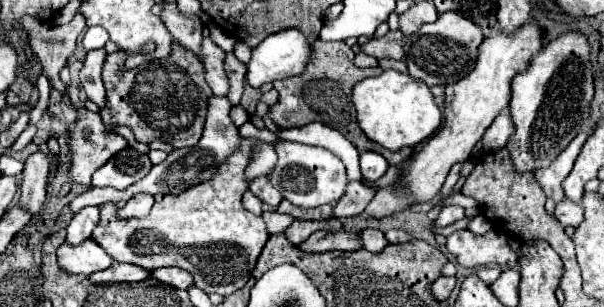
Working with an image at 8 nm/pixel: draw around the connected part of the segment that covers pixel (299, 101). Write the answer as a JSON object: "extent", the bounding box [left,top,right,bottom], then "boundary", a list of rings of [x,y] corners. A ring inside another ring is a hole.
{"extent":[268,39,384,138],"boundary":[[[320,39],[312,43],[313,53],[310,66],[300,76],[290,76],[284,80],[276,80],[274,88],[278,90],[280,98],[270,108],[268,116],[280,128],[294,128],[306,126],[310,122],[322,122],[330,128],[340,130],[348,138],[348,120],[356,120],[356,110],[352,106],[352,88],[360,80],[368,76],[378,76],[384,70],[378,68],[356,68],[354,66],[354,52],[344,41],[326,42]]]}

